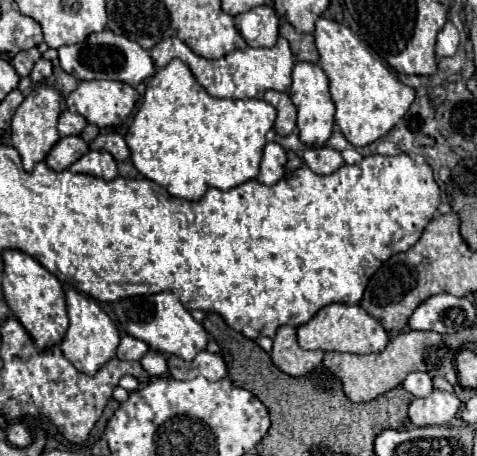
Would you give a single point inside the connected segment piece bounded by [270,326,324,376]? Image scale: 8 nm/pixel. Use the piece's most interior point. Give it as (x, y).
(287, 355)

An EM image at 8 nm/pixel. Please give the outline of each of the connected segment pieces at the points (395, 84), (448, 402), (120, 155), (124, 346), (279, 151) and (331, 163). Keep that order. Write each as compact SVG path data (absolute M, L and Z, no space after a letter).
M328 18L316 20L314 42L320 54L320 68L330 80L330 96L336 106L334 120L340 126L346 140L356 146L368 146L374 140L390 132L390 128L406 114L414 100L410 86L402 84L390 74L388 67L373 50L360 40L350 28Z
M432 390L430 396L426 398L416 398L408 406L408 418L414 426L440 426L448 424L458 408L460 400L456 394L444 392L444 390Z
M106 132L106 134L100 134L98 138L94 138L90 142L90 148L92 150L104 150L104 152L110 152L114 156L114 160L128 160L130 156L130 150L124 142L124 138L116 132Z
M122 336L118 350L116 350L116 358L120 358L120 360L140 360L146 352L148 352L146 342L132 338L132 336Z
M268 142L262 152L262 162L260 162L260 172L258 172L258 182L272 186L284 176L284 166L286 166L286 152L282 146L276 142Z
M326 146L324 148L306 148L300 158L316 174L332 174L344 164L340 152L326 148Z

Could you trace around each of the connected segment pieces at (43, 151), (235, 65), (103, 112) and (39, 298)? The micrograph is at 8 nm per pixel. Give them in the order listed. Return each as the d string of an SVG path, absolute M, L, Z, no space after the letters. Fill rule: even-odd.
M50 86L34 88L12 116L12 146L18 150L26 172L32 172L34 166L42 162L46 154L52 150L52 146L60 140L56 130L58 116L60 116L60 92Z
M166 38L152 48L152 60L158 68L164 68L172 58L180 58L192 70L204 90L214 98L260 98L266 90L286 92L292 84L290 74L294 68L294 56L286 38L278 38L272 48L234 50L218 60L208 60L194 54L180 38Z
M88 80L80 82L74 92L66 96L70 112L82 114L88 124L98 128L120 126L132 112L138 92L124 82Z
M8 248L8 250L2 250L2 260L4 260L2 290L14 316L22 322L22 326L28 330L28 334L36 340L40 348L60 344L60 340L64 338L68 330L64 286L60 284L60 280L26 252Z

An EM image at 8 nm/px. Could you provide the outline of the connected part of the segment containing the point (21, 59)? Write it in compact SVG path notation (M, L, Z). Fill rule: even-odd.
M30 48L30 50L22 50L12 58L12 66L16 68L18 76L28 76L30 70L34 68L34 64L40 60L40 52L38 48Z

